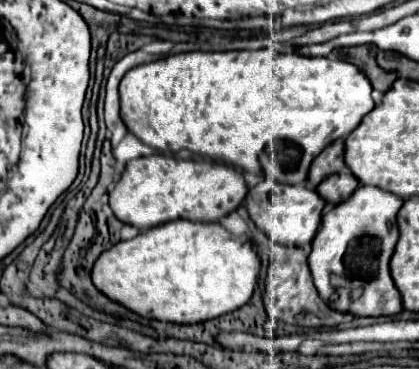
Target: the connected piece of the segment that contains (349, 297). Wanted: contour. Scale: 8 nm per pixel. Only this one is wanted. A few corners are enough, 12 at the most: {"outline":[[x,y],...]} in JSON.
{"outline":[[360,184],[322,216],[308,264],[328,306],[392,316],[392,192]]}

